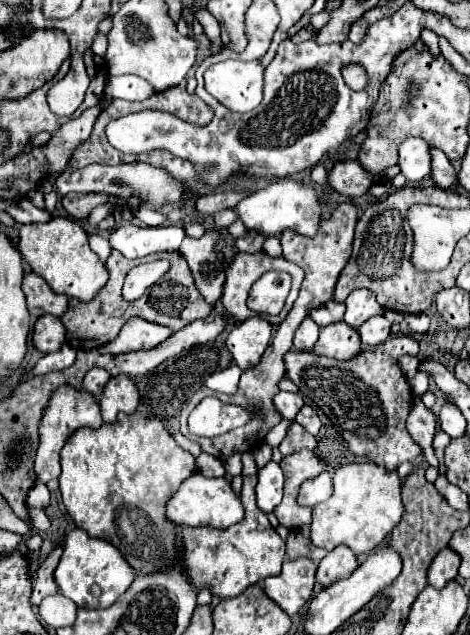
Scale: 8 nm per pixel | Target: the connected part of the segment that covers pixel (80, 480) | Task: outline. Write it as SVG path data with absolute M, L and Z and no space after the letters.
M135 412L119 414L117 422L105 422L99 430L79 428L75 434L71 434L71 438L67 438L61 450L59 490L63 504L77 528L85 530L91 538L111 542L137 572L151 574L173 560L175 550L171 548L175 530L165 520L165 504L179 484L191 474L195 474L195 458L191 460L191 454L175 442L175 438L157 418L145 418Z

